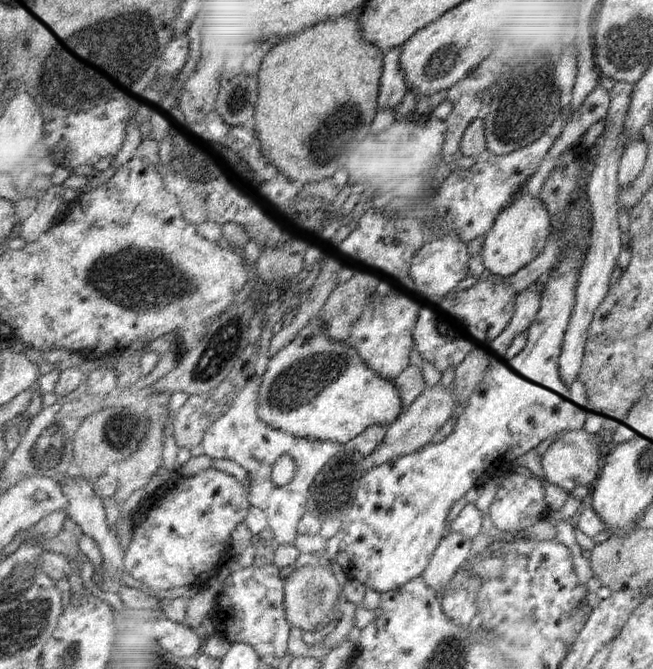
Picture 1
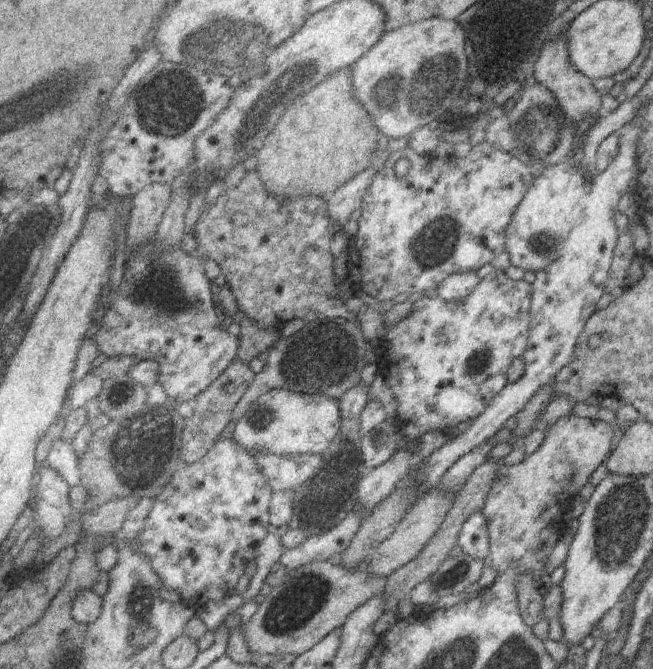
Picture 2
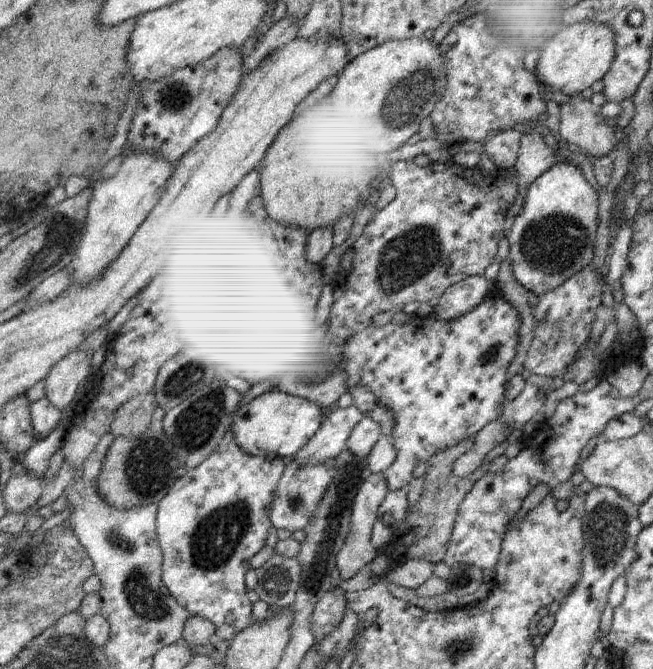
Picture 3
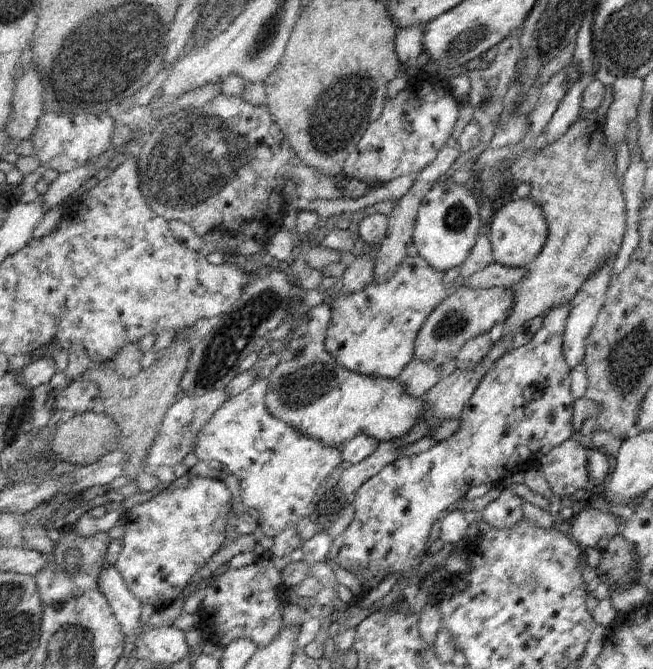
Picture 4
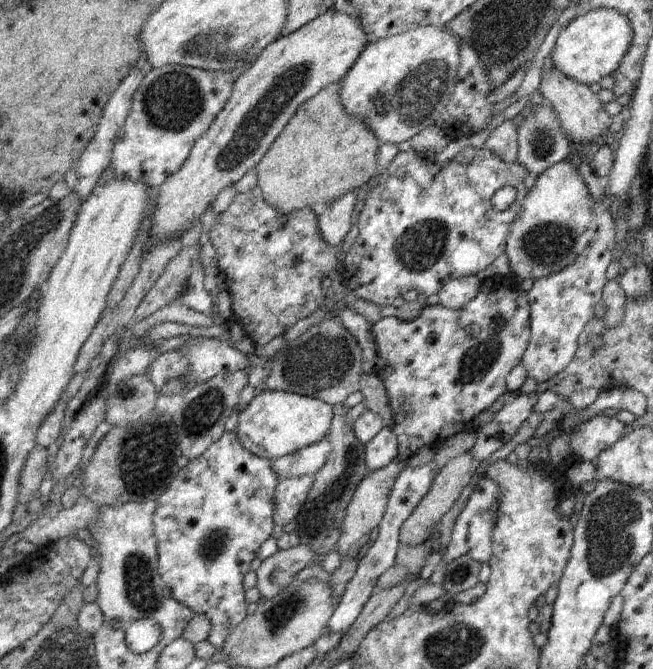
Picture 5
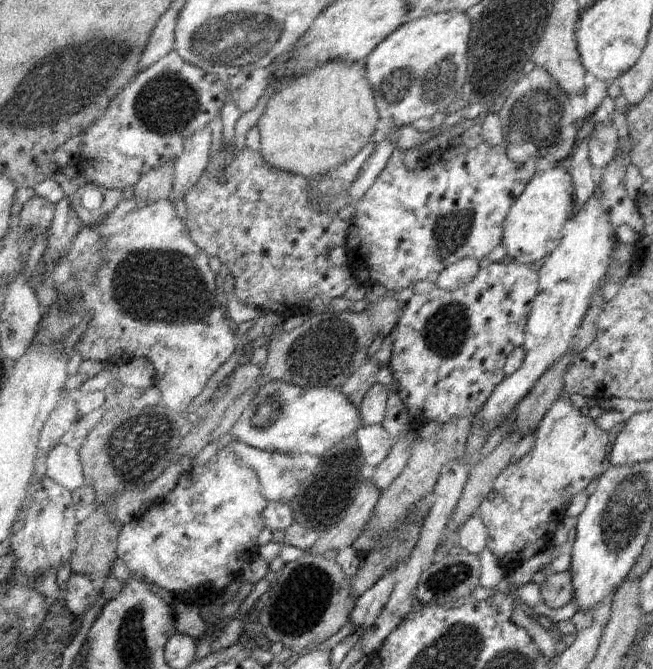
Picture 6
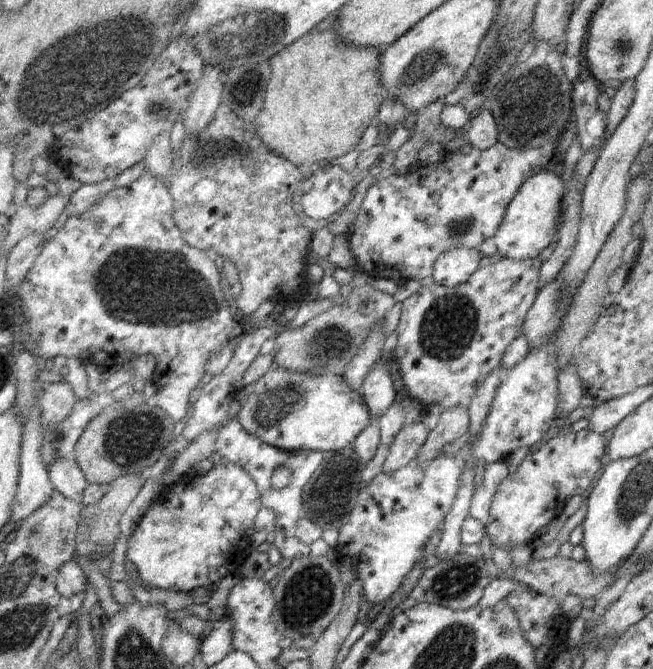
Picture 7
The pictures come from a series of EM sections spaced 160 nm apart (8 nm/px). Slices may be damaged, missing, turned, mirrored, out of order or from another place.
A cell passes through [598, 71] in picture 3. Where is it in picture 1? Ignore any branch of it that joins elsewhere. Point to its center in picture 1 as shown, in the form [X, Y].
[633, 22]

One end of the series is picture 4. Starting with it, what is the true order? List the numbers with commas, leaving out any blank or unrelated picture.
4, 1, 7, 6, 2, 5, 3

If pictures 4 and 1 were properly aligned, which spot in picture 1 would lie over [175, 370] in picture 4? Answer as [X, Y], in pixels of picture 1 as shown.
[180, 363]

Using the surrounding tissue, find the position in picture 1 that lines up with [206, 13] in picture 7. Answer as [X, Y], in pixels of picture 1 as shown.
[198, 24]

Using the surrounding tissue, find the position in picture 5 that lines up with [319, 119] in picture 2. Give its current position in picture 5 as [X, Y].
[319, 119]

